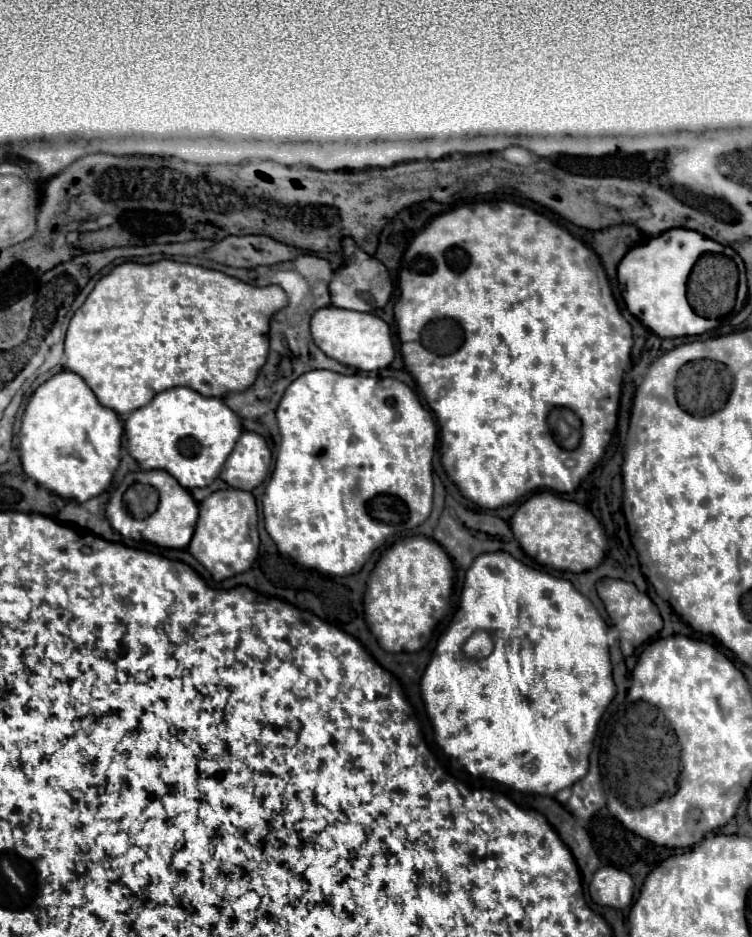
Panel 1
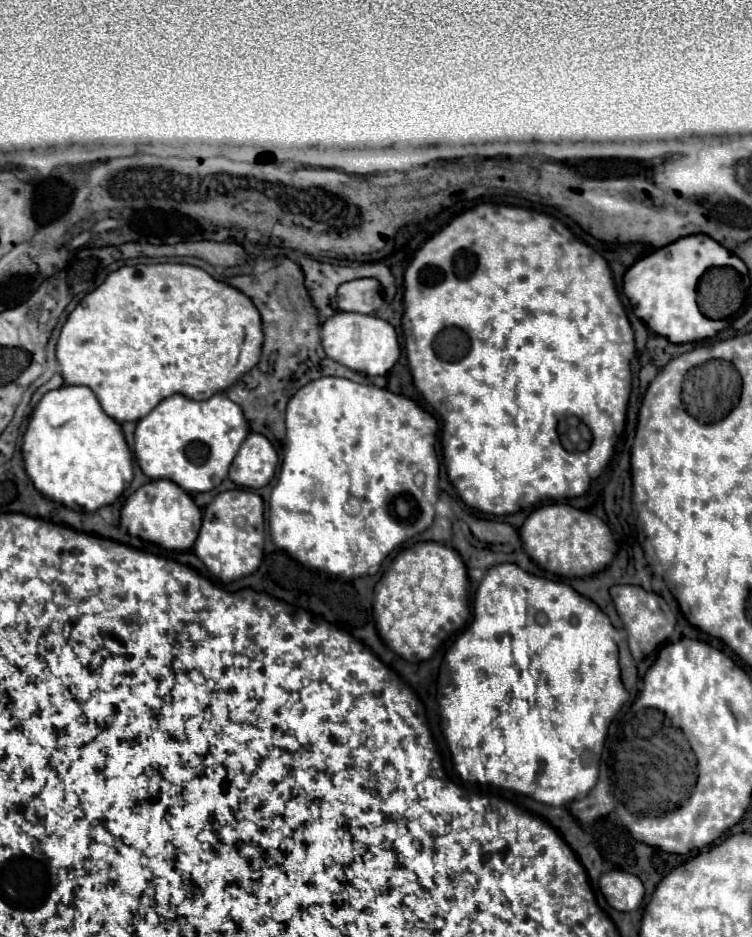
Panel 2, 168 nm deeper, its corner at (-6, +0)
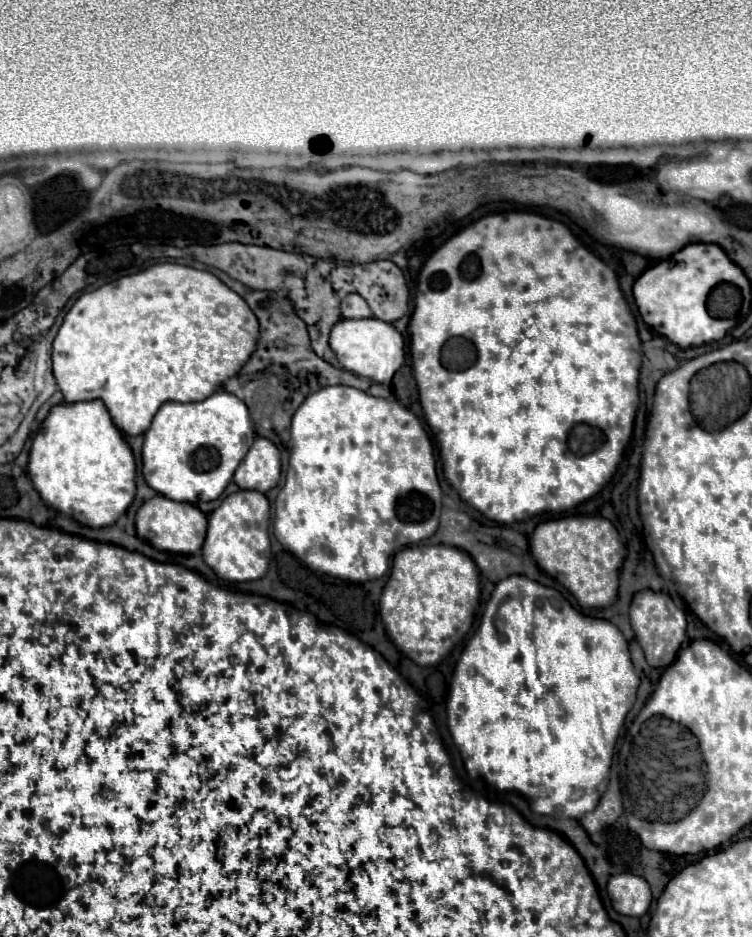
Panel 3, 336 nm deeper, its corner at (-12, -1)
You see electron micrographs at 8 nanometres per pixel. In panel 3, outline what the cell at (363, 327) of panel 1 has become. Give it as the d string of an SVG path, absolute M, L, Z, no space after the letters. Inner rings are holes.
M359 318L359 320L339 320L329 338L329 346L335 352L339 364L353 374L367 376L375 382L390 385L401 364L405 363L404 339L397 328L379 318Z

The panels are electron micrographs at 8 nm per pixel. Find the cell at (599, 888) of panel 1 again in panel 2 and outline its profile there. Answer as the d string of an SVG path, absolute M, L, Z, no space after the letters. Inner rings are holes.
M607 871L599 879L599 889L607 903L617 911L635 911L645 895L639 877L625 871Z

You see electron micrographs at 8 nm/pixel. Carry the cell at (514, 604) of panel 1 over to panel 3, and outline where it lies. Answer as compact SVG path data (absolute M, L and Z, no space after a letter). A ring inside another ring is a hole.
M513 574L513 576L497 582L497 586L485 606L485 612L481 616L481 624L479 624L475 636L467 642L465 650L461 652L447 700L447 724L449 724L453 742L459 748L465 768L471 778L481 778L498 790L517 790L517 792L525 794L531 800L533 812L537 812L537 814L581 818L583 814L591 812L597 806L597 802L605 790L605 782L609 778L609 768L611 768L613 746L615 746L619 728L623 726L625 716L637 698L637 686L639 686L639 676L633 670L627 640L615 624L611 624L609 620L603 620L603 618L591 618L591 616L583 614L581 610L573 608L565 600L565 596L561 592L557 592L555 588L541 586L539 582L535 582L523 574Z

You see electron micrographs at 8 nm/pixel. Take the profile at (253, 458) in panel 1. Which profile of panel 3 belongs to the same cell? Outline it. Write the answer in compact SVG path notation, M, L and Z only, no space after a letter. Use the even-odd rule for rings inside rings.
M255 438L253 446L241 460L233 480L243 490L267 492L277 486L281 476L281 454L267 438Z

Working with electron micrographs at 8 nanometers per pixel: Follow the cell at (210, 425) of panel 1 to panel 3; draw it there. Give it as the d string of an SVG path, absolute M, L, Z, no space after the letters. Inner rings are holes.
M217 390L203 402L165 402L155 414L143 442L143 476L159 494L179 502L217 500L235 468L255 440L247 406L233 394Z

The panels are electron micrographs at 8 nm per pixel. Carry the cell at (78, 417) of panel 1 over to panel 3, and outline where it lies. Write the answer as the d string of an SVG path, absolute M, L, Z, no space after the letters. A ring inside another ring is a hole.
M101 400L53 406L33 438L27 472L51 508L91 528L111 526L135 498L135 456Z

